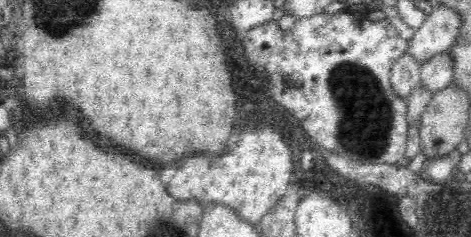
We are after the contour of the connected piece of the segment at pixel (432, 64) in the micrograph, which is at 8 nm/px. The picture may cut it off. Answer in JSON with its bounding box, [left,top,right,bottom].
[420,50,455,93]

